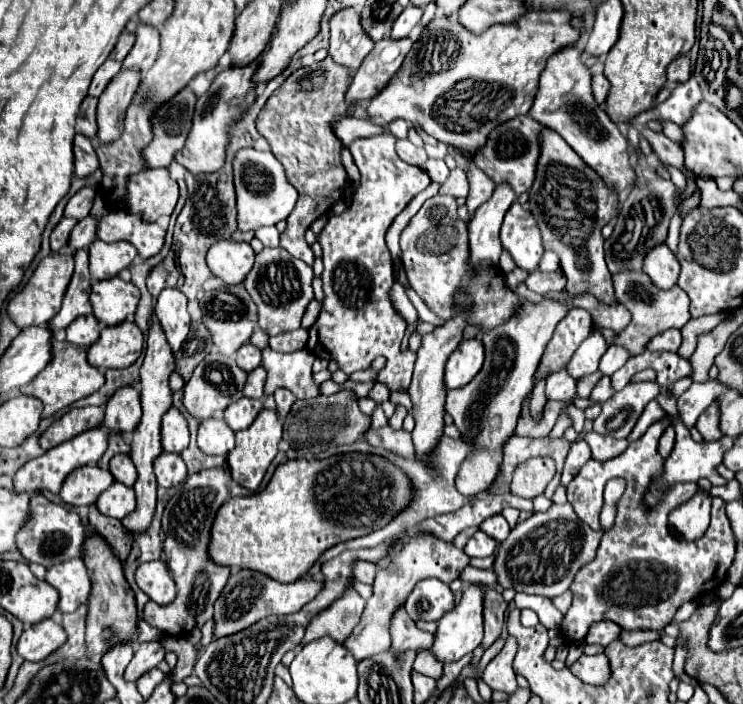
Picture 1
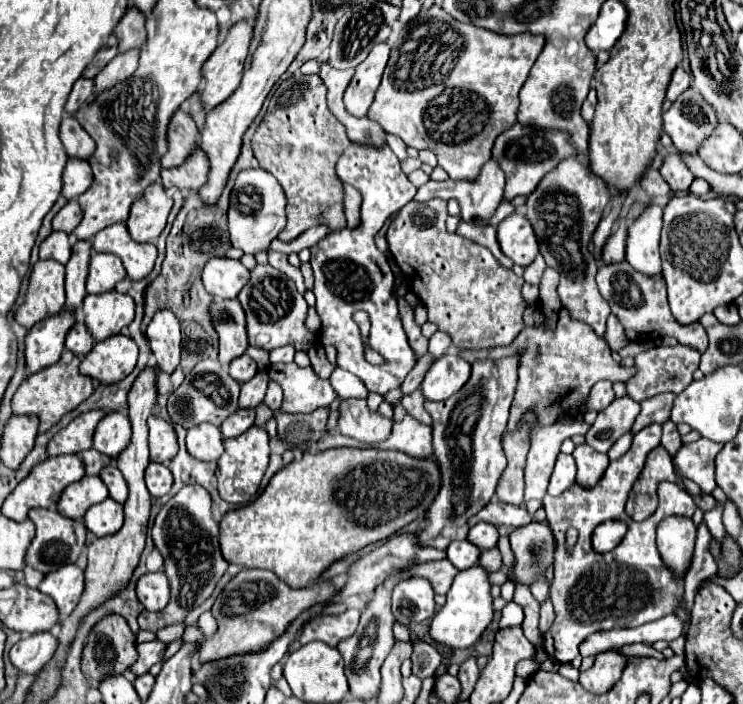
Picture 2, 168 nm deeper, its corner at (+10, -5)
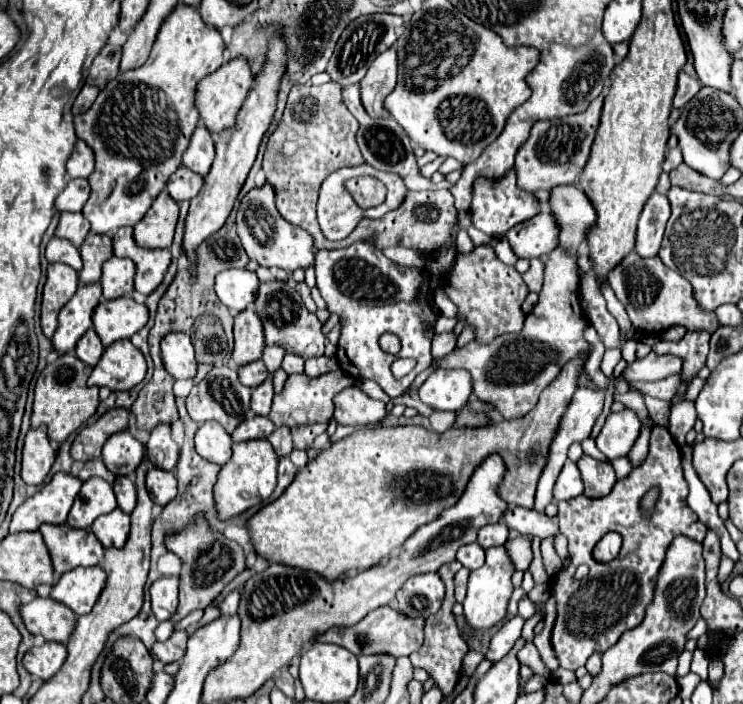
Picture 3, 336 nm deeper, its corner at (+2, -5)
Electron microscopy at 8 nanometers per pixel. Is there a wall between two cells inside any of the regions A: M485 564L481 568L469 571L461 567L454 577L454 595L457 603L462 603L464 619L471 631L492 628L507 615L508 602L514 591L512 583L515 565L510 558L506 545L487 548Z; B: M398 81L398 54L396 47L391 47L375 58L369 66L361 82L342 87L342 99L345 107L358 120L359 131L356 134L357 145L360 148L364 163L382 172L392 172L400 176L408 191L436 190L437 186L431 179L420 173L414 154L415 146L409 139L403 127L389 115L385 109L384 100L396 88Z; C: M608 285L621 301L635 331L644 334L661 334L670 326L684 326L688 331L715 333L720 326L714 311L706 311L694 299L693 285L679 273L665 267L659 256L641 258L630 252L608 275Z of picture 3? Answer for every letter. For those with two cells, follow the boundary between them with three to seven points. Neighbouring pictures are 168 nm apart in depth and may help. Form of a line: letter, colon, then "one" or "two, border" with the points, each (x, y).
A: two, border (470, 571), (467, 587), (463, 602)
B: two, border (360, 83), (359, 97), (364, 109), (376, 118), (390, 115)
C: one

